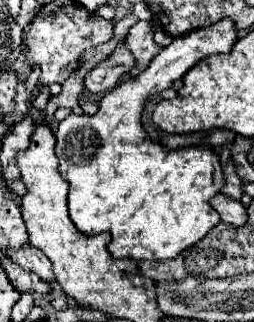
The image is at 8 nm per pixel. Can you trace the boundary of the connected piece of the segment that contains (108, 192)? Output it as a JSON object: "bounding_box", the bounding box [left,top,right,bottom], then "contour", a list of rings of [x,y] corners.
{"bounding_box":[54,18,238,262],"contour":[[[224,18],[222,22],[216,22],[202,30],[192,30],[190,34],[178,36],[172,40],[168,48],[164,48],[150,62],[150,66],[138,78],[128,80],[118,88],[106,92],[94,116],[70,114],[66,120],[58,124],[54,132],[56,136],[54,152],[58,156],[58,172],[70,186],[70,194],[68,194],[70,220],[86,236],[110,232],[112,240],[108,244],[108,252],[114,258],[130,258],[138,262],[170,260],[178,256],[182,250],[202,240],[220,222],[218,212],[210,206],[210,198],[218,194],[222,188],[222,166],[218,154],[206,150],[204,146],[166,150],[166,146],[148,138],[148,134],[140,124],[140,116],[144,110],[146,96],[170,88],[196,62],[212,54],[230,54],[236,40],[238,40],[238,30],[234,20],[230,18]]]}

